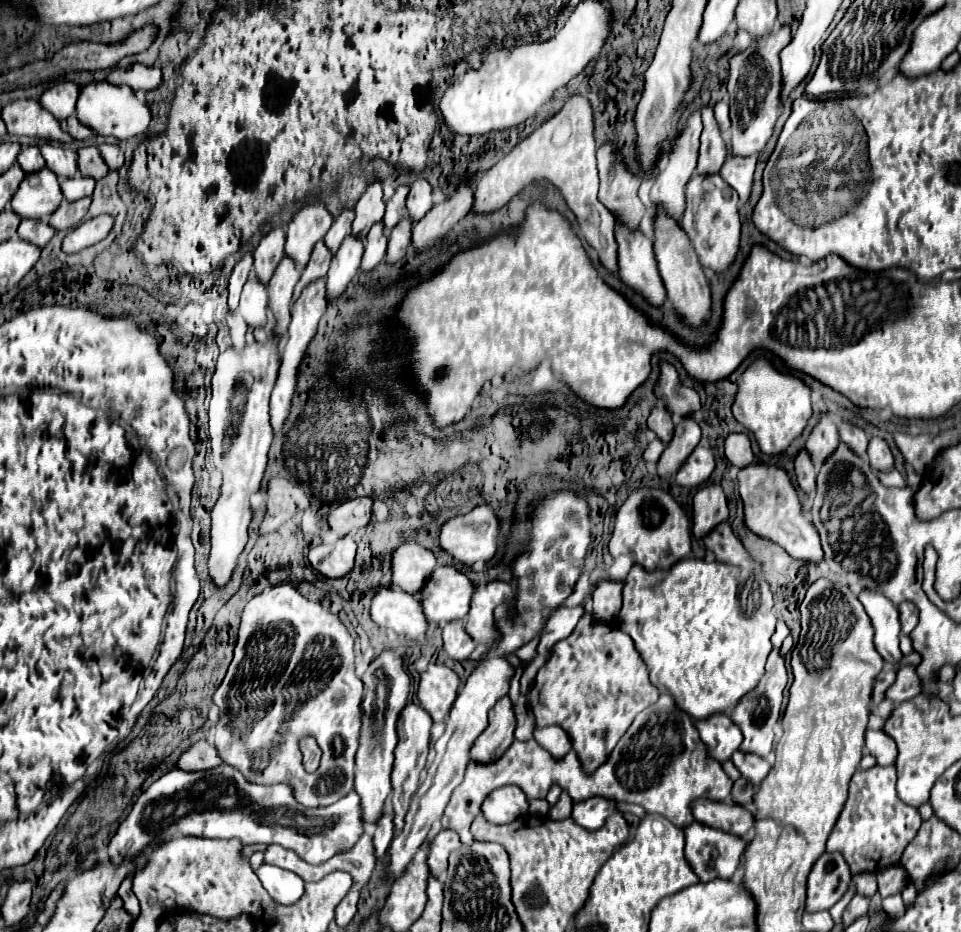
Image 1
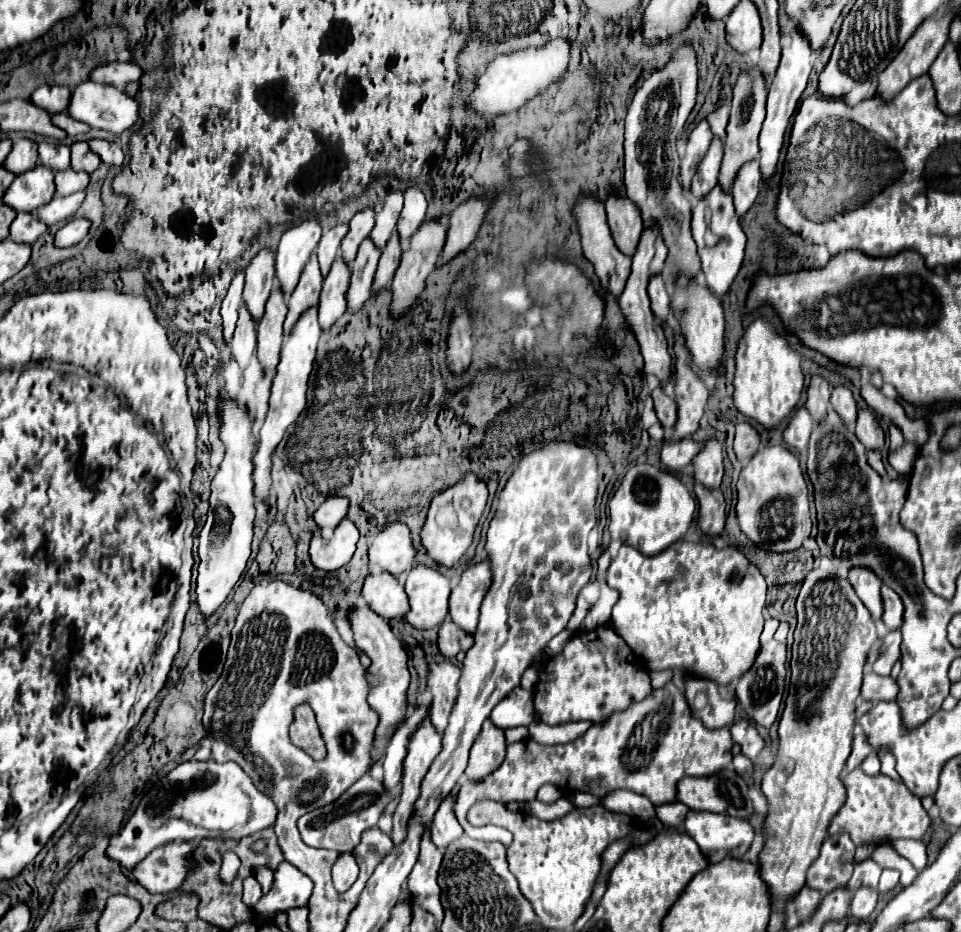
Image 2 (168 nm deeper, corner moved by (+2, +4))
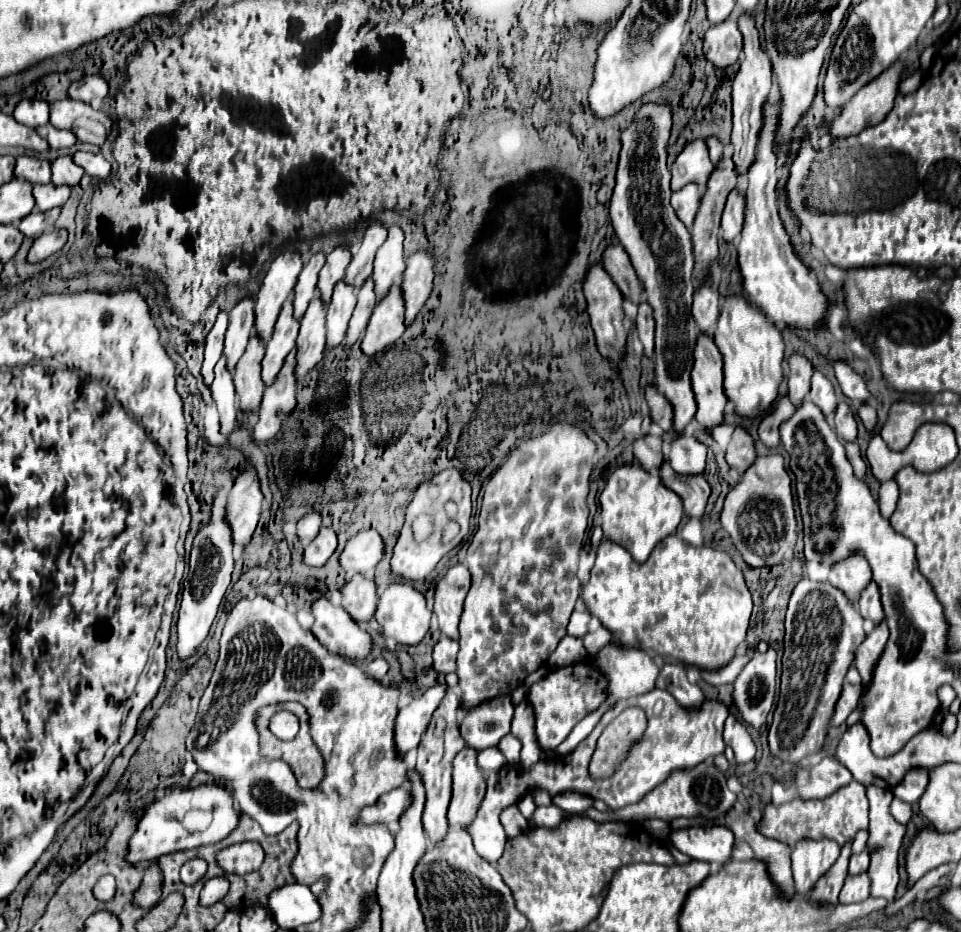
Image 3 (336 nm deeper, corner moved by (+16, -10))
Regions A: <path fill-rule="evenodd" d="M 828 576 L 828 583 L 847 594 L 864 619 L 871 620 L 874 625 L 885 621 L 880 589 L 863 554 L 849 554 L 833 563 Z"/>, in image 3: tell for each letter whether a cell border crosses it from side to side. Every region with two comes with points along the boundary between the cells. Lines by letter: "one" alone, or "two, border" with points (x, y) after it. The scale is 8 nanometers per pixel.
A: two, border (872, 578), (860, 591), (856, 603)

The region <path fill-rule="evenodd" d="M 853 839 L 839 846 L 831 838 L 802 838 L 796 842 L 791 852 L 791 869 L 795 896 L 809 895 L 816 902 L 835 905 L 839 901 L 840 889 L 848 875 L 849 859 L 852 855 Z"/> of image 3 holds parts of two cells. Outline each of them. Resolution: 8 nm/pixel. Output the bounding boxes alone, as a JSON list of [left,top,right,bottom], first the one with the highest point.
[[791,838,841,896],[809,839,853,905]]

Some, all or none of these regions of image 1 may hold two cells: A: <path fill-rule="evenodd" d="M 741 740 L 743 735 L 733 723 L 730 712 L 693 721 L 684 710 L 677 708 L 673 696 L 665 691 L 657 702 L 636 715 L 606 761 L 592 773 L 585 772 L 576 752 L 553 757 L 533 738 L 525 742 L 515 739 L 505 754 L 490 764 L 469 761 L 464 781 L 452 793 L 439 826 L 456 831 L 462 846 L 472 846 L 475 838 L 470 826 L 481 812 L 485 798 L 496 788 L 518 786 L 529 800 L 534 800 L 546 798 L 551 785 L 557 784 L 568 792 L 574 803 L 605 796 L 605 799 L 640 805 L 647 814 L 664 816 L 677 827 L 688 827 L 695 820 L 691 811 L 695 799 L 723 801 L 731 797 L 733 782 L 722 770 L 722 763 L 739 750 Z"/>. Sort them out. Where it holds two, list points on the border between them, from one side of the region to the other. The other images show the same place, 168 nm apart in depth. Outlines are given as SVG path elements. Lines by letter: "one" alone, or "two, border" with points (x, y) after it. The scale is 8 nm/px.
A: two, border (695, 721), (693, 725), (705, 743), (707, 752), (721, 763)

